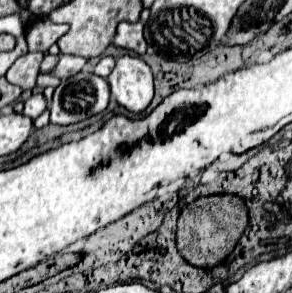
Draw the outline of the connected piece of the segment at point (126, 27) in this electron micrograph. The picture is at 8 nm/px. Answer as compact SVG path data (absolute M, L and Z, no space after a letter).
M123 21L117 27L117 33L113 37L113 45L121 47L121 49L129 49L137 55L143 55L147 50L147 41L145 41L144 23L137 21L136 23L129 23Z

